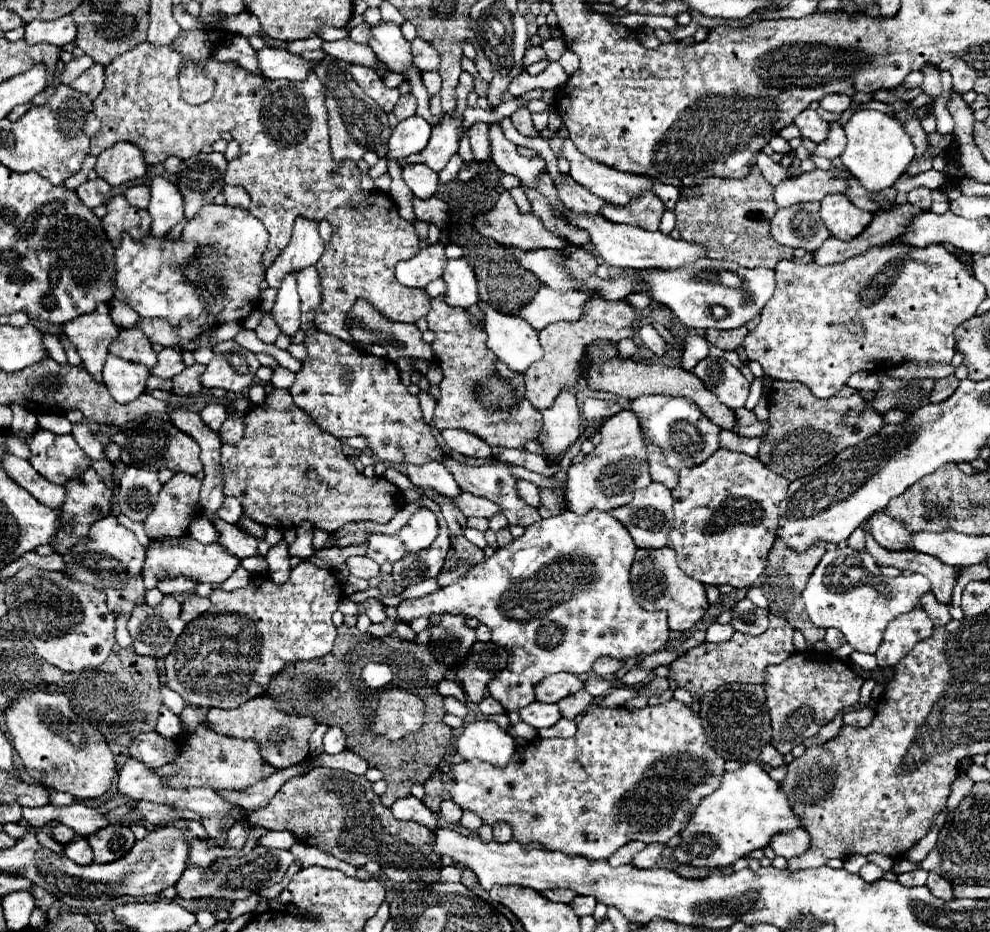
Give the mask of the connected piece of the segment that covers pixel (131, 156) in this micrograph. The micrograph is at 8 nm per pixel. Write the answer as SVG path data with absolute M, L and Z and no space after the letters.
M122 141L98 155L96 161L96 173L100 179L108 181L110 185L122 185L126 181L134 181L144 177L148 171L148 165L144 161L142 149L138 145Z

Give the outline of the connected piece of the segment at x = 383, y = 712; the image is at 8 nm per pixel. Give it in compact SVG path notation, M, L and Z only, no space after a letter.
M392 687L380 695L376 721L372 731L388 739L400 739L416 733L424 725L424 703L398 687Z

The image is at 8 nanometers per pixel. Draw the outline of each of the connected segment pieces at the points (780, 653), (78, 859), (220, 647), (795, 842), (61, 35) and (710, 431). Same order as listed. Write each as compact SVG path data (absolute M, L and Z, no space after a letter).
M770 613L770 627L762 635L751 636L735 632L734 637L728 643L722 643L722 645L718 645L718 643L702 643L702 647L694 647L694 651L690 651L690 655L684 655L682 659L674 661L670 665L668 677L676 681L676 687L682 687L682 689L690 691L690 695L696 697L696 699L700 699L706 691L716 691L718 687L728 685L728 683L764 685L764 671L766 671L766 667L768 665L778 665L778 663L786 661L794 653L792 637L794 637L794 629L790 627L790 623L786 623L782 617Z
M78 837L78 839L74 839L74 843L64 845L64 855L78 865L90 865L92 863L92 849L84 837Z
M300 561L284 585L276 585L270 579L252 579L250 585L244 589L214 589L210 595L210 609L202 617L186 625L186 631L178 637L178 643L174 645L174 651L170 651L170 655L166 657L168 687L180 693L188 703L194 703L198 707L234 709L240 703L246 703L246 699L264 695L272 675L282 671L282 667L286 667L290 661L316 659L332 649L336 627L330 617L338 609L342 599L362 603L379 595L378 588L369 588L365 592L346 596L334 571L320 569L308 561Z
M804 829L782 831L770 839L770 847L774 849L776 855L790 859L794 855L802 855L806 851L806 847L810 847L810 837L806 835Z
M70 15L54 21L30 21L24 29L26 29L24 39L30 45L52 43L52 45L64 47L68 43L74 43L76 39L76 23Z
M646 395L632 401L632 409L640 419L640 425L646 429L650 439L662 449L666 455L666 463L670 469L684 469L704 463L714 451L720 449L718 433L720 427L710 423L694 403L688 399L666 397L666 395Z

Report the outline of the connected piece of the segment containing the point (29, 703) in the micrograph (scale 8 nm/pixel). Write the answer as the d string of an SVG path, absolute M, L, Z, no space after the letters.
M36 691L12 701L6 709L6 727L14 749L20 753L26 771L36 783L56 791L68 791L82 799L94 799L112 789L118 777L118 763L102 733L74 715L64 693L44 695Z

